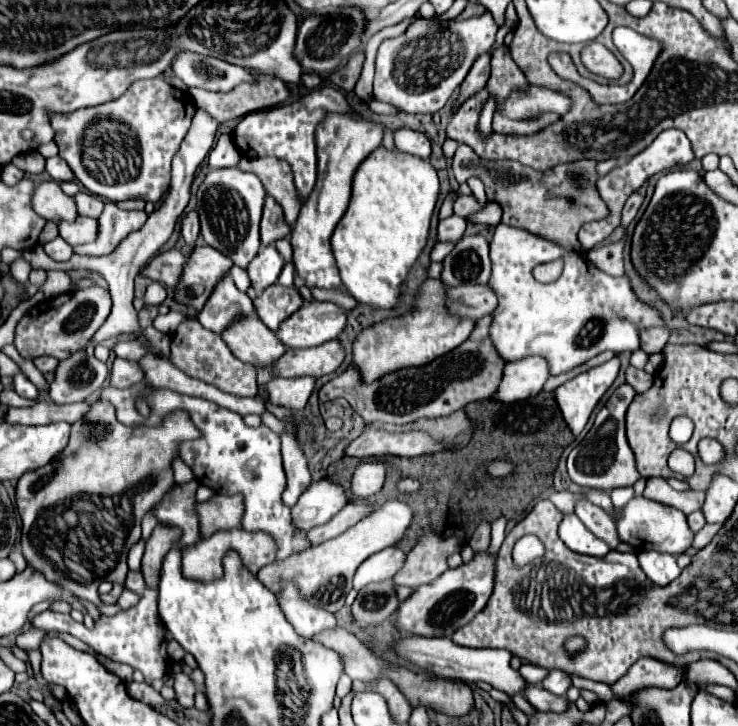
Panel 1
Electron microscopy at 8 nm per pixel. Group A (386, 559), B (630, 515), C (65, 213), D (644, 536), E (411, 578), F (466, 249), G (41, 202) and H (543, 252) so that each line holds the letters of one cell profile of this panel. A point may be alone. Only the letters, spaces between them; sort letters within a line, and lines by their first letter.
A
B D
C G
E
F
H

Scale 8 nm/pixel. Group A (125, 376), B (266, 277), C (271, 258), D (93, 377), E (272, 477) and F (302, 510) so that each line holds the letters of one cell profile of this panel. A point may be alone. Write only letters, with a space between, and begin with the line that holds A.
A
B C
D
E
F

